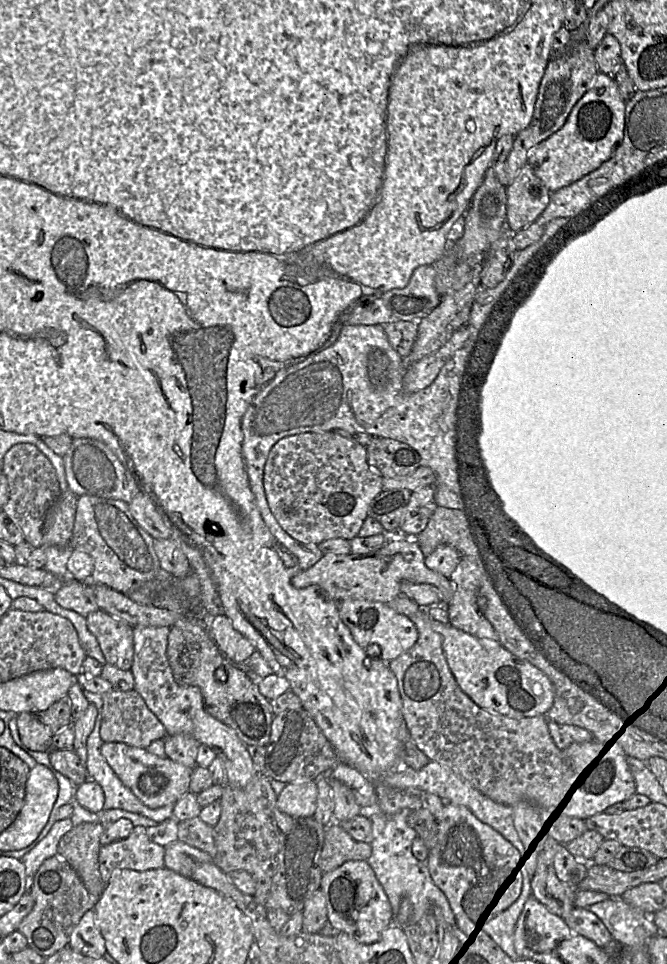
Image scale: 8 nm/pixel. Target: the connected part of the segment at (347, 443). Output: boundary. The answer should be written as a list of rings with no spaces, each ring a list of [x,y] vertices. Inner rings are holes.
[[[307,432],[275,443],[265,463],[263,485],[269,508],[281,528],[301,543],[318,545],[330,539],[351,540],[358,536],[371,502],[383,490],[382,479],[368,465],[363,445],[334,432]]]

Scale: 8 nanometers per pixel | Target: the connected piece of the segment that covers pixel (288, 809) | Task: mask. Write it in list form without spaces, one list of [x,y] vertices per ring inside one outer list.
[[[315,781],[285,783],[277,797],[280,811],[293,817],[313,816],[317,807],[318,787]]]

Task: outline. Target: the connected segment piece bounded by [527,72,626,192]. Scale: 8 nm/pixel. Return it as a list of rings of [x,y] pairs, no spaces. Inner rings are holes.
[[[599,72],[591,87],[573,106],[564,125],[528,154],[527,164],[550,192],[581,179],[611,157],[623,136],[625,106],[614,75]]]

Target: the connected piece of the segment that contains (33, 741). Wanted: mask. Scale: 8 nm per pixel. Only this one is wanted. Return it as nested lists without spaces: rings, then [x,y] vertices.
[[[22,712],[15,716],[20,739],[30,750],[50,752],[52,733],[32,712]]]

